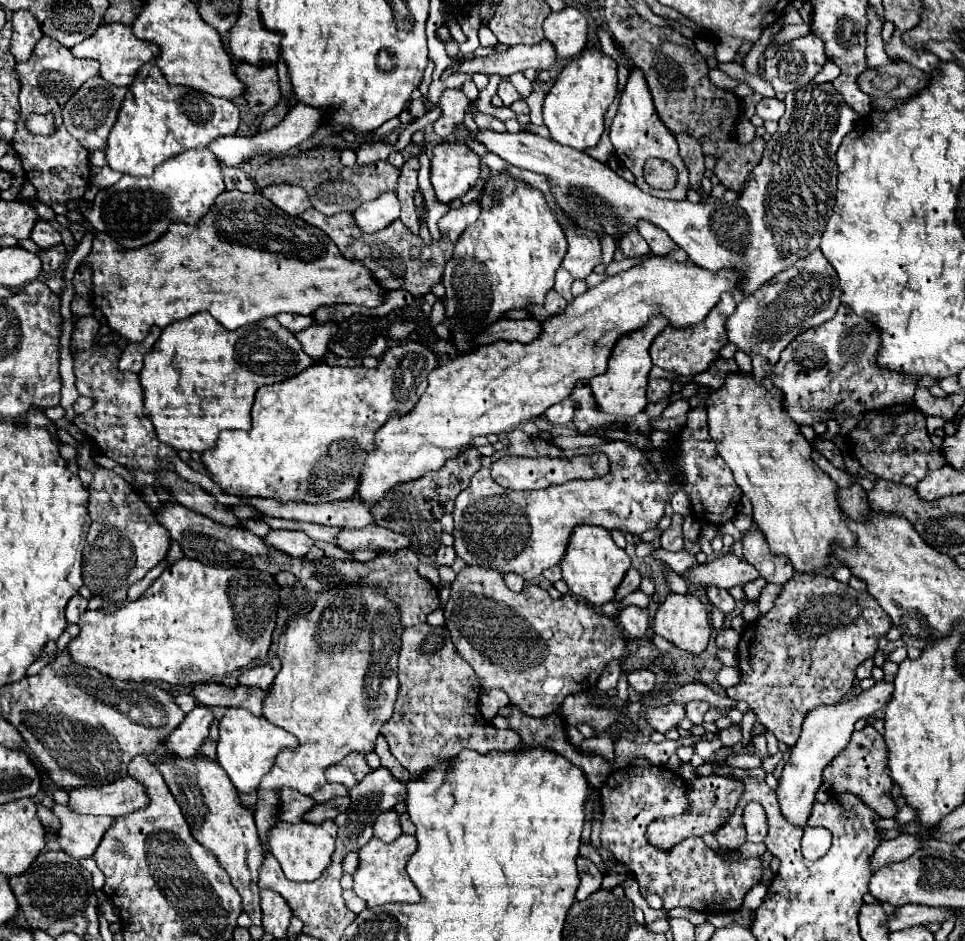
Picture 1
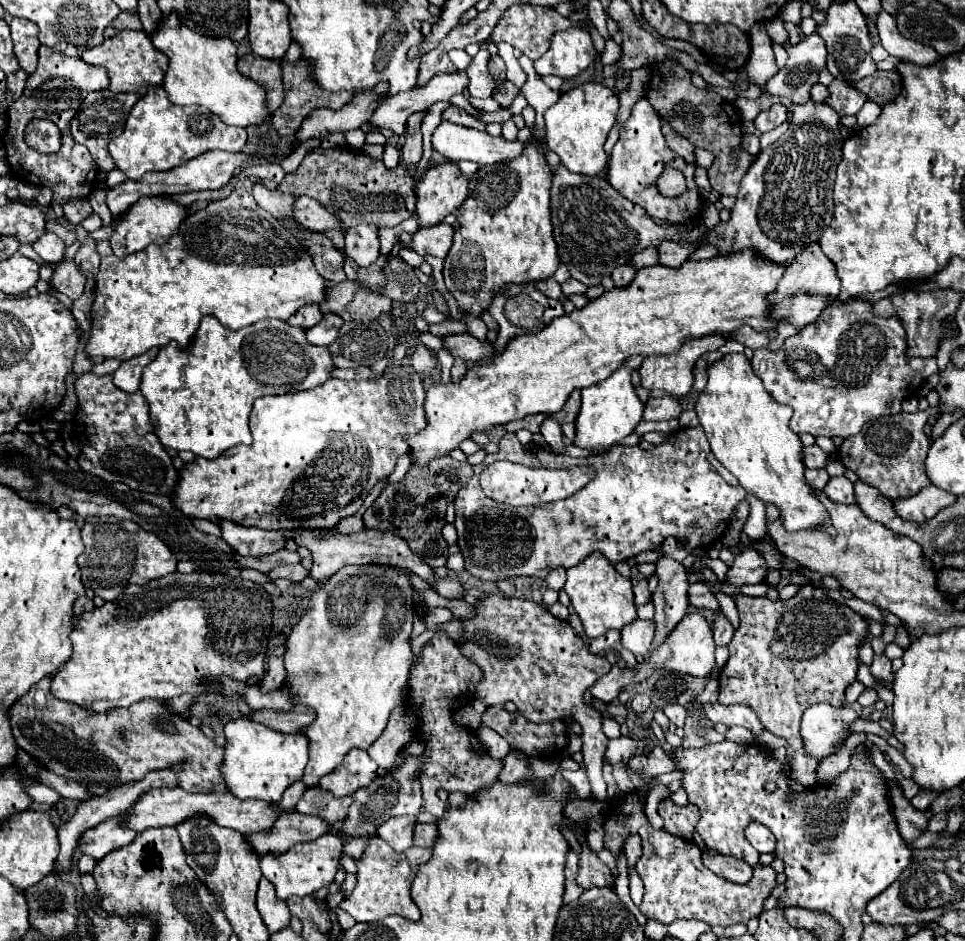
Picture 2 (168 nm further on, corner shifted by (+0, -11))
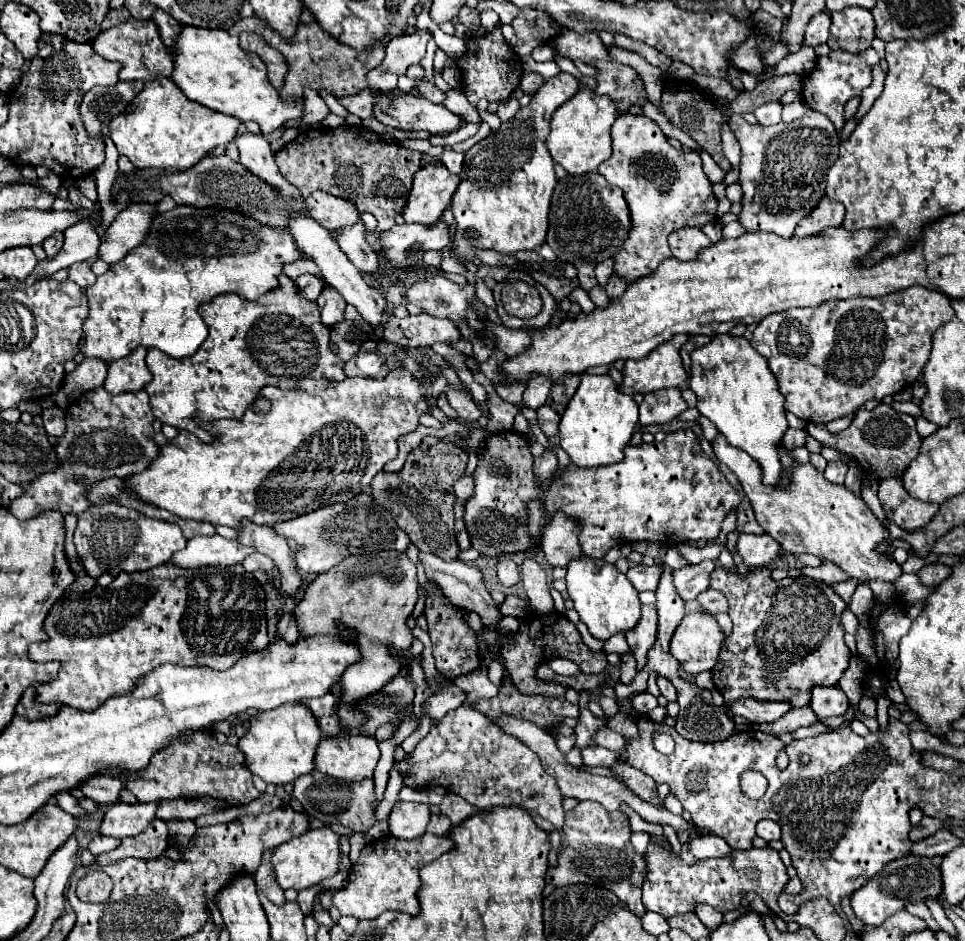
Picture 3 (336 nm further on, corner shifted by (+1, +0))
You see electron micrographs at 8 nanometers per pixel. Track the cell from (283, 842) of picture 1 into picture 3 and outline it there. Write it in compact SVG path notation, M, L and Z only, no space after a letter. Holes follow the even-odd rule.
M310 828L302 836L292 838L286 844L280 844L272 856L272 866L282 890L288 888L304 890L318 884L324 878L332 878L338 872L338 864L340 864L340 836L330 828Z

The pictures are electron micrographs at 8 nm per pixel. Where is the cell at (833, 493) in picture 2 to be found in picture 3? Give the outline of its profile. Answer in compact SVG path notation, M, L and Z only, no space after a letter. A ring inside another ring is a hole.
M834 460L834 462L828 462L826 470L824 470L824 478L834 482L834 484L844 484L844 476L846 476L846 470L848 466L840 460Z

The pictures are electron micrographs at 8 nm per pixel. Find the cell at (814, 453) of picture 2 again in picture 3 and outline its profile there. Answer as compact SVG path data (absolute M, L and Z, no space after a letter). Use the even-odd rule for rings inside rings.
M788 428L786 434L782 436L782 440L784 440L784 448L786 448L786 450L794 450L794 448L806 444L806 432L804 432L804 430Z

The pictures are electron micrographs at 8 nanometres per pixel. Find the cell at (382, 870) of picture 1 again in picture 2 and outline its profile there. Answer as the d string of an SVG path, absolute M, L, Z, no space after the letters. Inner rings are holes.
M373 837L367 849L363 851L361 859L357 861L357 887L345 901L341 901L339 907L345 909L355 921L361 921L361 923L379 921L393 913L405 919L417 921L421 913L409 895L409 887L411 887L411 881L415 879L419 863L425 863L429 857L431 857L431 849L411 847L403 853L397 853L379 837Z

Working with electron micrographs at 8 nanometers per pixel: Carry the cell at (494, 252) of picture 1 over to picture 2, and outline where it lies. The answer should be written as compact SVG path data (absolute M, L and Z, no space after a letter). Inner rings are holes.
M535 141L527 143L521 157L499 165L485 165L475 175L471 175L469 197L459 207L457 215L461 229L455 231L453 247L449 249L443 265L445 287L455 297L459 311L481 319L481 315L489 311L493 297L507 289L505 285L527 285L555 275L559 267L559 253L557 253L557 243L553 239L549 189L551 189L551 169L545 161L543 149Z

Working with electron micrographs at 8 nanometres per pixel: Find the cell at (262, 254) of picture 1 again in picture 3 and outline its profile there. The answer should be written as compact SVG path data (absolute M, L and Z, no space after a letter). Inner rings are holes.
M176 206L176 208L172 208L172 210L168 210L168 212L160 214L160 216L156 216L156 218L152 220L150 234L148 234L148 240L146 240L146 242L142 242L140 246L136 246L134 250L130 250L120 262L112 264L106 274L98 276L96 284L92 284L90 288L86 288L86 296L88 296L88 302L90 302L90 314L88 314L86 322L84 322L84 334L82 334L82 340L80 340L80 352L82 352L86 358L100 358L100 360L104 360L106 364L110 364L110 362L114 362L114 360L120 360L122 356L128 356L128 354L130 354L132 350L136 350L138 346L158 348L158 350L162 350L162 352L164 352L166 356L170 356L170 358L186 358L186 356L192 356L192 354L198 350L198 346L200 346L200 344L206 340L206 336L208 336L208 328L206 328L206 324L204 324L204 320L202 320L202 316L200 316L200 312L198 312L198 306L200 306L200 304L204 304L206 300L212 300L212 298L218 296L218 294L226 294L226 292L234 292L234 294L238 294L238 296L244 298L244 300L258 300L260 296L264 296L266 292L270 292L270 290L274 290L274 288L278 286L278 278L276 278L276 276L282 272L282 266L284 266L286 262L298 260L300 256L302 256L302 254L300 254L300 250L296 248L296 242L294 242L294 238L292 238L288 232L274 232L274 230L270 230L268 226L262 226L262 224L258 224L258 222L252 220L252 218L244 218L244 216L240 216L240 214L226 212L226 210L214 210L214 208L204 208L204 210L200 210L200 208L192 208L192 206Z

